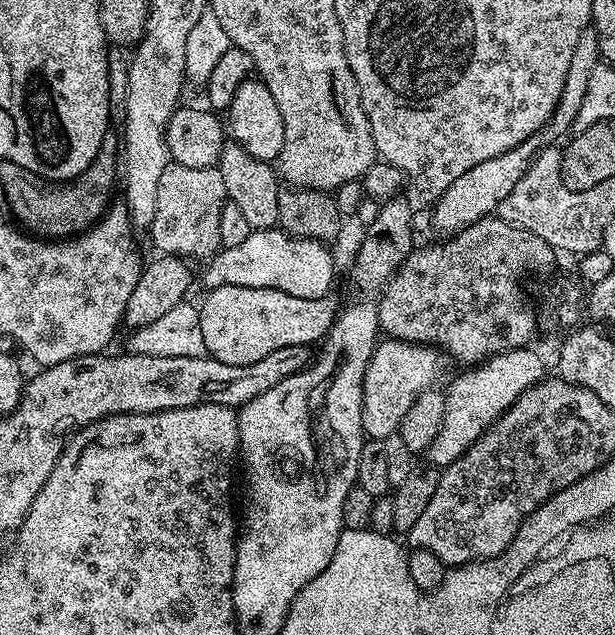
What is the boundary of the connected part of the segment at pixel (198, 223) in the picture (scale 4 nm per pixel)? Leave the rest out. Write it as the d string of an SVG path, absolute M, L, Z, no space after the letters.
M170 161L169 166L163 168L163 176L159 180L159 197L158 203L155 204L155 220L149 226L147 231L148 237L153 237L153 242L158 246L158 251L160 251L161 254L176 254L177 257L186 260L194 260L193 258L205 258L205 260L212 259L213 255L216 254L218 250L222 249L222 244L219 240L219 220L220 213L223 212L226 201L225 189L223 188L223 176L216 166L208 166L207 168L187 168L186 166L180 166L178 162Z

